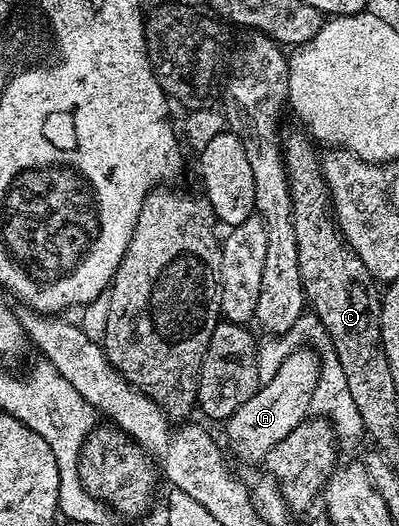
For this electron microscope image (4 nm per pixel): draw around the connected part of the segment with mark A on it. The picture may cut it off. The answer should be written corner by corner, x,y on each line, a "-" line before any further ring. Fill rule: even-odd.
311,348
294,350
273,377
263,382
260,390
250,395
250,399
246,399
246,403
242,403
242,407
238,407
238,411
228,418
226,428
233,447
244,457
257,463
263,462
270,447
286,439
286,435
290,435
290,431
294,431
294,427
298,427
298,423
309,416
319,374
320,358

